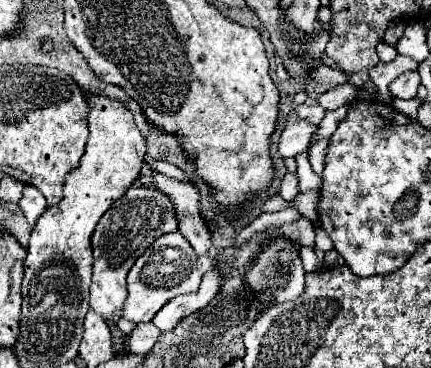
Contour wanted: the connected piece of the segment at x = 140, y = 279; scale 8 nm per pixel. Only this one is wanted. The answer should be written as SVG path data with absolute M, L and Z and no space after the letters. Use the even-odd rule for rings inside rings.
M169 232L157 238L143 256L137 258L127 276L127 308L125 316L133 322L151 322L153 316L175 296L197 292L203 274L197 270L197 254L179 232Z

